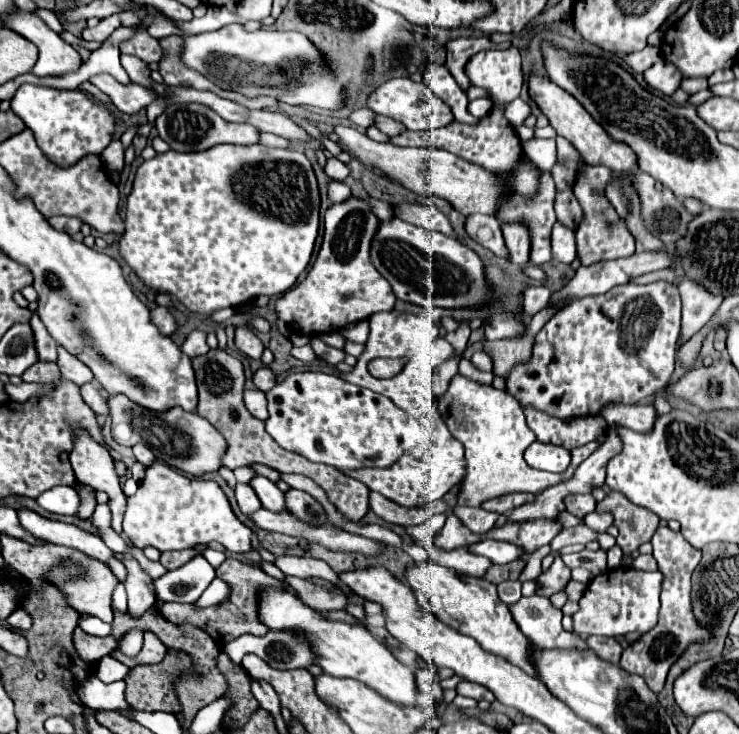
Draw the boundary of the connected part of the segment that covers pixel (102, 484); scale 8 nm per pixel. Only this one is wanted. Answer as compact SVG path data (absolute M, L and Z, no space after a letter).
M75 431L77 443L71 453L71 465L81 483L91 485L97 491L105 491L109 495L109 507L113 515L113 531L121 535L121 521L127 507L127 499L119 487L119 479L115 477L113 459L107 449L95 441L91 441L87 431Z

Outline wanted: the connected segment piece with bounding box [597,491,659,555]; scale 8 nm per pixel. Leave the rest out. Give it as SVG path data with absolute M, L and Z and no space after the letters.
M615 491L597 505L597 511L611 511L615 515L615 525L619 527L617 545L627 555L637 551L639 545L651 541L653 533L659 527L659 517L647 509L639 509L639 505L631 505L627 497Z

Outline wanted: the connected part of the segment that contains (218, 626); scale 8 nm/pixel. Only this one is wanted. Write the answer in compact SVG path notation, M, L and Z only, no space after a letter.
M227 559L217 567L217 577L223 579L229 589L231 595L227 601L223 601L221 605L211 605L207 609L197 609L197 627L207 631L219 645L227 643L231 639L237 639L243 633L251 633L251 635L265 635L269 629L263 627L263 623L257 617L257 593L261 585L275 585L275 587L283 587L277 579L269 577L265 571L255 569L251 565L245 565L237 559Z

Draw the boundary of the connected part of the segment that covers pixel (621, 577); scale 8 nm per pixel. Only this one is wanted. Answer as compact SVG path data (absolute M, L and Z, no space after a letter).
M609 569L597 575L585 589L579 601L579 611L573 615L575 633L581 637L607 635L621 637L631 631L647 633L657 625L659 619L659 595L661 595L663 573L639 571L639 569Z

